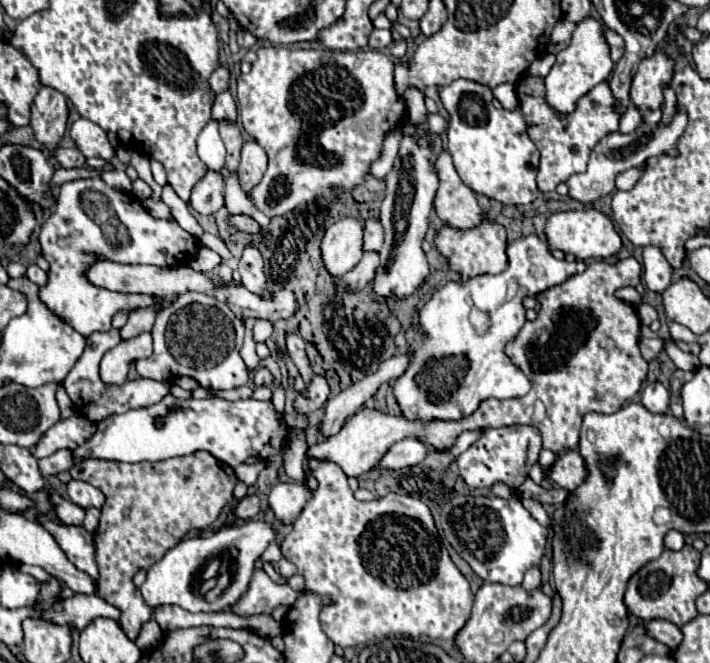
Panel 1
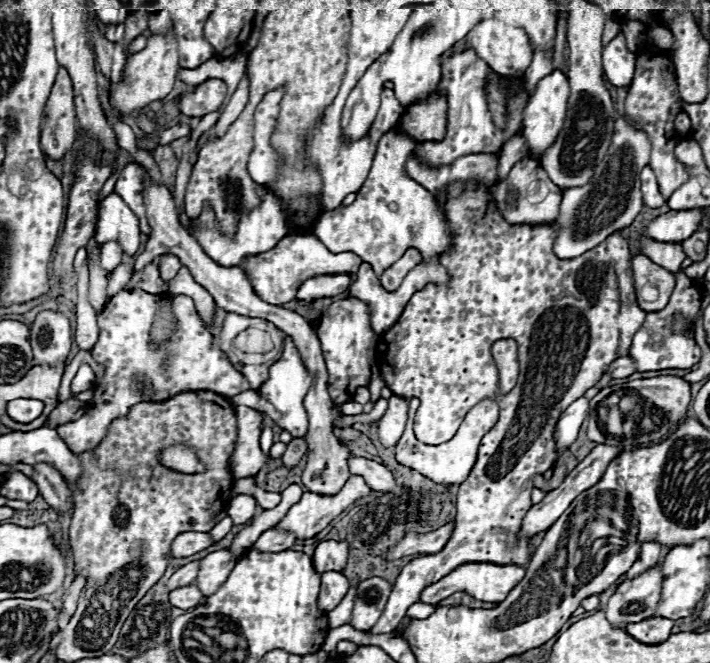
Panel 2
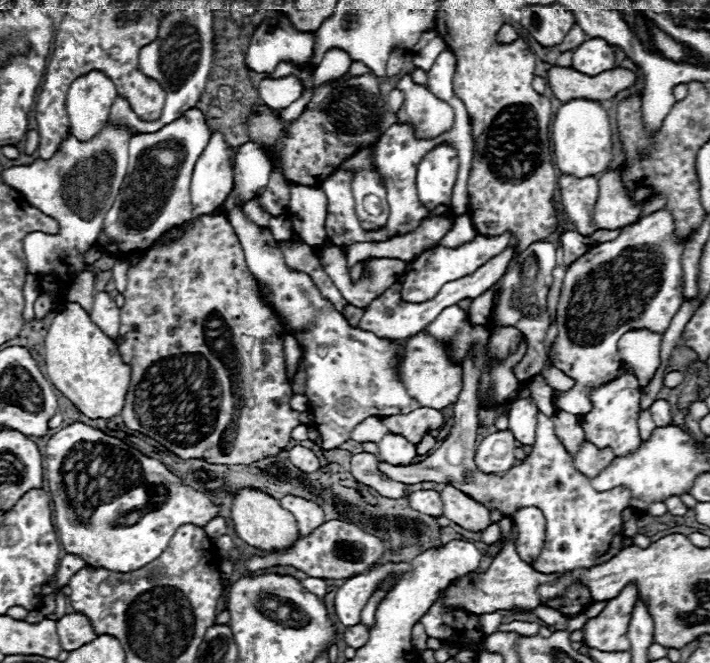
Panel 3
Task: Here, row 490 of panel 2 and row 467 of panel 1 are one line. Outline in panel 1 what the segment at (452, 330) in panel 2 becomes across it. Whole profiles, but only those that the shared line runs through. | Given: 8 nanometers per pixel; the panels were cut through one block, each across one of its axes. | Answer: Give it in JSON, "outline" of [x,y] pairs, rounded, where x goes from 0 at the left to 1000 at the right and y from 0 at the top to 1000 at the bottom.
{"outline":[[[710,643],[710,646],[685,646],[676,661],[642,691],[648,718],[662,736],[693,736],[699,727],[710,727],[718,736],[730,736],[749,700],[758,694],[763,676],[761,652],[752,643]]]}

